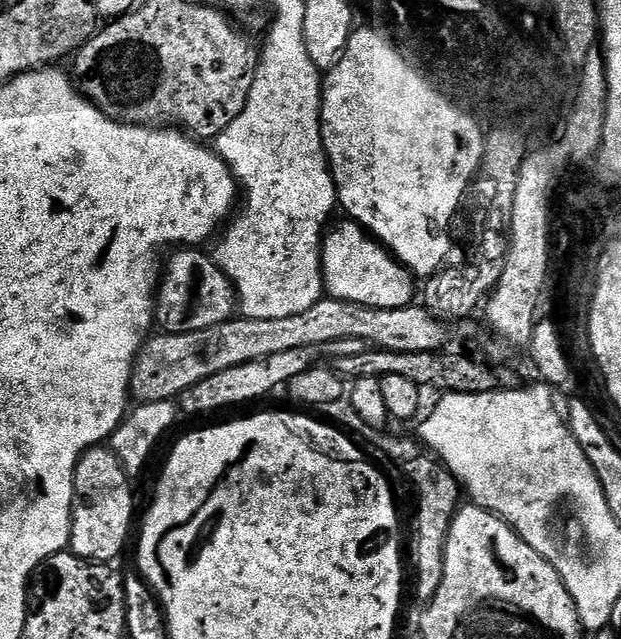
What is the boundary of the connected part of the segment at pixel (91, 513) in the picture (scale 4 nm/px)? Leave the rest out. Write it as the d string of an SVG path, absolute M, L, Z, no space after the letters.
M99 445L91 447L89 451L83 452L78 458L78 463L74 466L74 502L70 508L70 546L69 550L77 555L79 559L84 559L92 563L101 563L103 565L113 564L113 559L121 553L126 547L126 538L130 535L130 522L134 519L134 495L130 492L130 483L127 472L123 471L120 461L114 456L109 446Z

